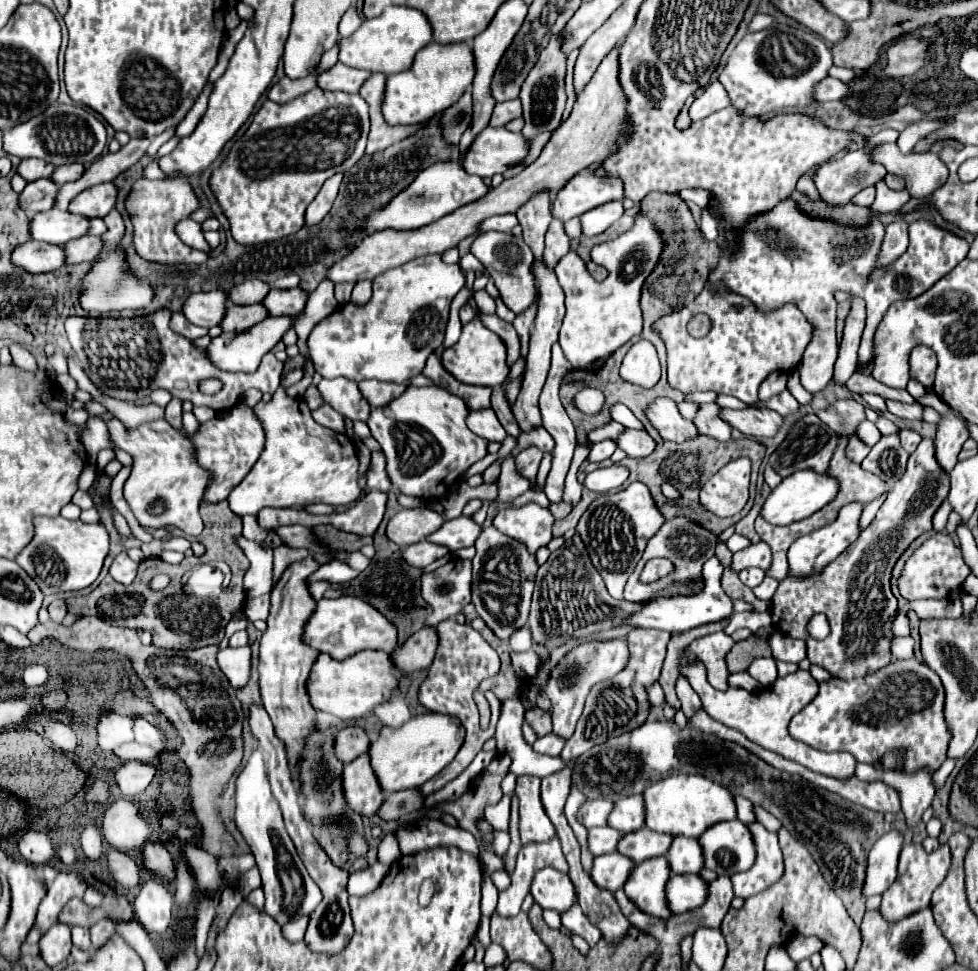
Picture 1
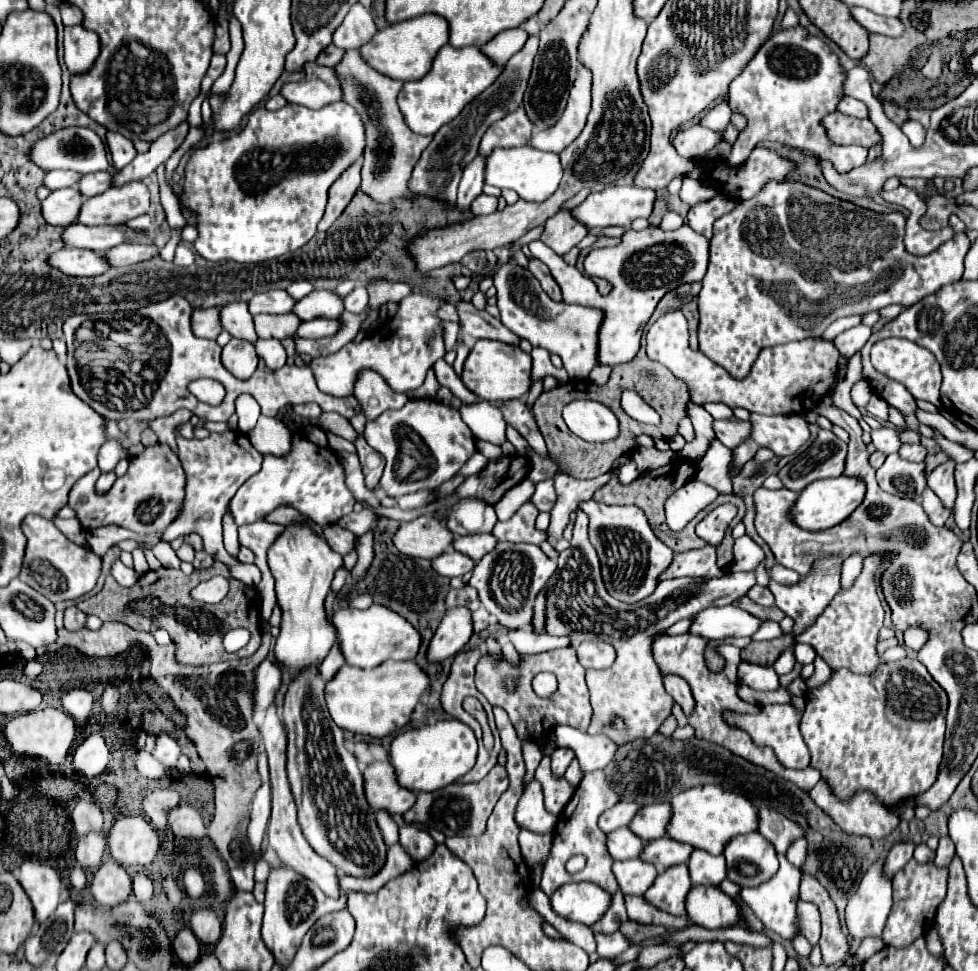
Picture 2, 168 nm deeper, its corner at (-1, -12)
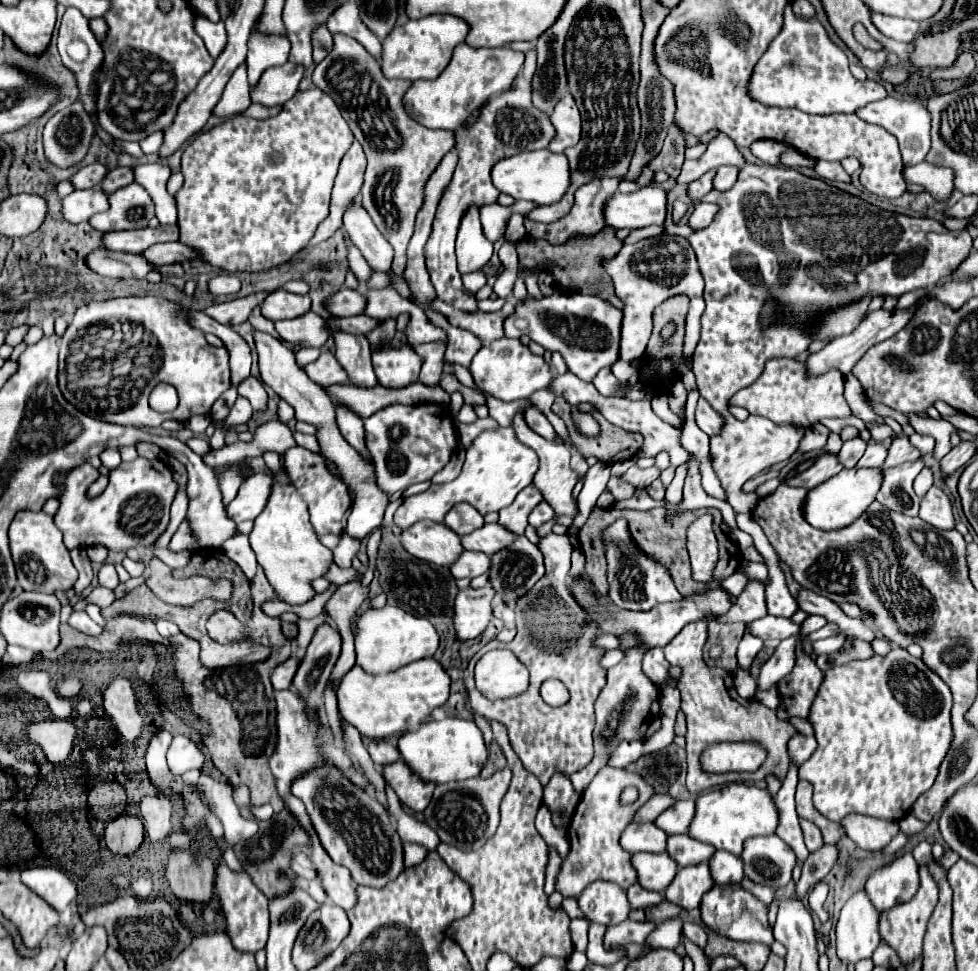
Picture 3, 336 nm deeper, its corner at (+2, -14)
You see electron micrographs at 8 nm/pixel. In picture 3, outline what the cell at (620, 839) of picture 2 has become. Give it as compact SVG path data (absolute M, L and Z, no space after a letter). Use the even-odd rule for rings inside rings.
M653 822L649 824L629 824L621 834L621 848L629 854L635 852L663 852L667 834L661 832Z

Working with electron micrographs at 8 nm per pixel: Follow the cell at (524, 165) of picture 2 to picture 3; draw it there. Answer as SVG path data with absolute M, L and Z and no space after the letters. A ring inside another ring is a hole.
M549 150L519 152L515 156L499 160L491 170L493 186L513 196L515 200L529 200L535 204L553 204L561 200L565 188L569 188L569 164L565 154L553 154Z

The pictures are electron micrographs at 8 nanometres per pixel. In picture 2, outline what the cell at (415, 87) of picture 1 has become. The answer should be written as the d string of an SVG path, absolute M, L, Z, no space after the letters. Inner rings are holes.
M450 44L442 46L438 56L432 62L432 70L416 82L406 82L400 96L398 106L404 114L406 124L412 132L434 136L440 126L452 122L462 108L472 102L472 98L480 96L492 82L502 74L504 66L494 64L480 48L466 46L466 48L452 48Z

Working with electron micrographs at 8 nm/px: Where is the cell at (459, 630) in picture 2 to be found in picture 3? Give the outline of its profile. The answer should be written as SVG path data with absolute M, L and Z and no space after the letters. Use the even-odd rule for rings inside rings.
M467 588L461 590L455 598L453 606L453 628L455 628L455 638L461 640L471 640L477 638L489 624L491 618L491 598L493 598L493 588Z

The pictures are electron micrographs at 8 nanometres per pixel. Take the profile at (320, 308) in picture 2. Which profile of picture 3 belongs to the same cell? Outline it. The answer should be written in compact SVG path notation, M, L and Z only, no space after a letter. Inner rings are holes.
M339 288L333 294L327 296L327 300L323 302L325 310L329 312L329 316L355 316L361 314L365 308L365 298L361 292L357 290L349 290L349 288Z

